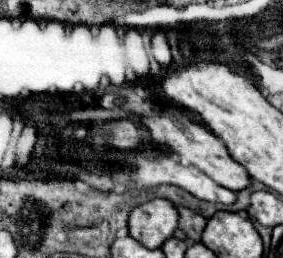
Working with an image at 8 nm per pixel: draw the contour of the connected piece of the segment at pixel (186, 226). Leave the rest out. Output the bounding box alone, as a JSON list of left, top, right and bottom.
[177,206,207,242]

